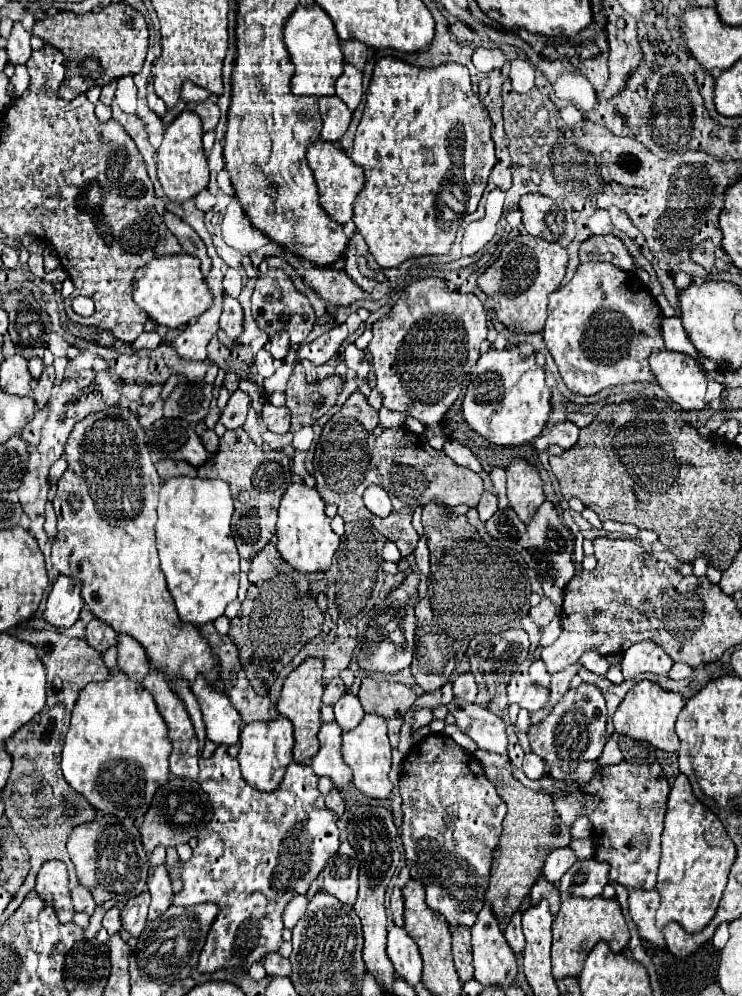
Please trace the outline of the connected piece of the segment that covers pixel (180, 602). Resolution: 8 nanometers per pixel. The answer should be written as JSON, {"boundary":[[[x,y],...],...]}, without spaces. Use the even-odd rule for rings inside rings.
{"boundary":[[[180,476],[174,480],[166,480],[162,484],[160,502],[158,502],[158,522],[156,522],[156,546],[162,562],[162,572],[166,574],[168,590],[176,602],[178,616],[182,622],[190,622],[194,626],[212,622],[224,614],[224,608],[232,600],[236,600],[240,556],[230,528],[232,510],[234,508],[232,508],[230,488],[222,480],[202,480],[202,478]]]}

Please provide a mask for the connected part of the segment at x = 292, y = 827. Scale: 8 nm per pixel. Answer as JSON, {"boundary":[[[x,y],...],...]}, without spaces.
{"boundary":[[[218,746],[212,758],[208,758],[208,760],[200,758],[198,784],[200,784],[200,788],[208,794],[208,800],[210,800],[214,812],[212,812],[210,824],[206,824],[206,828],[198,834],[198,846],[194,848],[192,858],[182,864],[182,882],[184,882],[184,886],[182,886],[182,890],[180,890],[178,894],[174,894],[174,904],[176,904],[176,906],[194,906],[194,904],[202,904],[202,902],[208,902],[208,900],[214,900],[214,902],[220,906],[220,914],[218,914],[218,918],[214,920],[214,924],[212,924],[212,928],[210,928],[210,932],[208,932],[206,944],[204,944],[204,948],[202,948],[202,952],[200,952],[198,970],[200,970],[202,974],[212,974],[212,972],[216,972],[218,968],[242,968],[242,970],[248,970],[254,962],[260,962],[266,954],[276,952],[276,950],[282,946],[282,942],[284,942],[284,940],[282,940],[282,930],[284,930],[282,912],[284,912],[286,904],[288,904],[296,894],[306,894],[306,892],[308,892],[312,880],[322,872],[322,868],[326,866],[328,858],[330,858],[332,854],[336,854],[336,852],[338,852],[338,846],[340,846],[340,840],[338,840],[340,830],[338,830],[338,826],[336,826],[338,816],[334,816],[334,812],[330,812],[330,810],[326,808],[324,796],[322,796],[320,790],[318,790],[318,776],[314,774],[314,770],[312,770],[310,766],[302,766],[302,764],[294,764],[294,762],[292,762],[292,764],[288,766],[288,772],[286,772],[286,776],[284,776],[280,788],[278,788],[276,792],[260,792],[260,790],[256,790],[256,788],[252,788],[252,786],[246,784],[246,780],[244,780],[242,774],[240,774],[238,760],[232,758],[232,756],[228,756],[226,750],[228,750],[226,746]]]}

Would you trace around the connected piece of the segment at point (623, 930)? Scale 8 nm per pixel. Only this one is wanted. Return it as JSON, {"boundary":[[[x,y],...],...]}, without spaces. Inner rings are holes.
{"boundary":[[[596,896],[594,900],[578,900],[578,898],[566,898],[560,906],[560,912],[552,924],[552,972],[554,978],[578,978],[578,974],[582,972],[584,960],[588,956],[588,952],[600,942],[604,940],[612,952],[622,952],[630,940],[628,934],[628,926],[626,920],[622,916],[620,904],[612,898],[602,898]]]}

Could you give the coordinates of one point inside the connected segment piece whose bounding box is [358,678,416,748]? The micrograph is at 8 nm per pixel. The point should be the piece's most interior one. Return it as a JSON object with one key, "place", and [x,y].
{"place":[391,700]}

